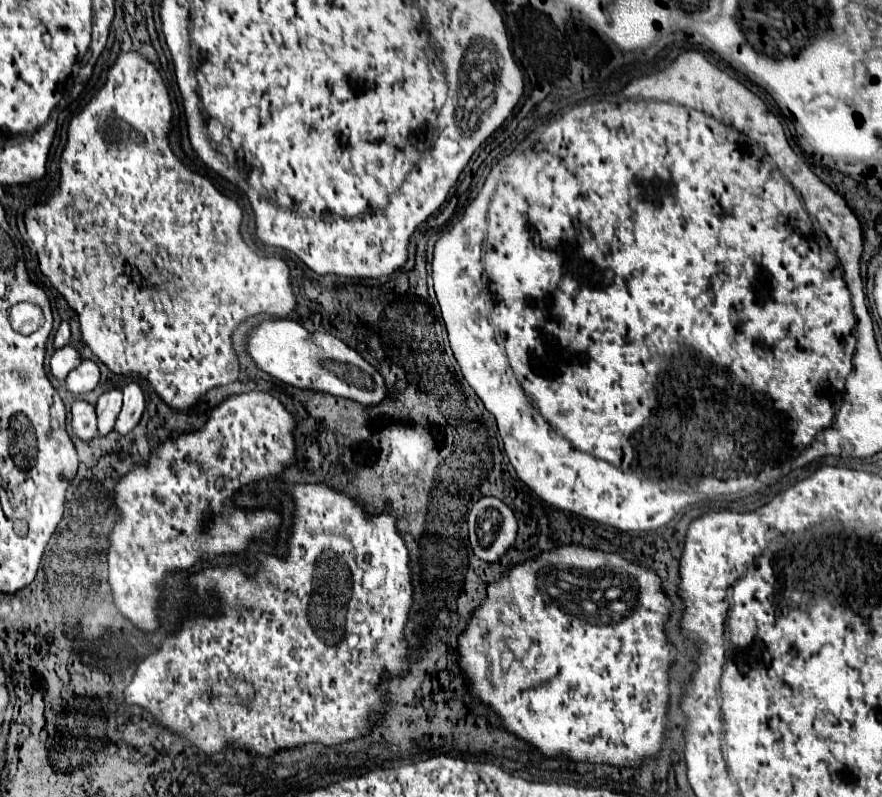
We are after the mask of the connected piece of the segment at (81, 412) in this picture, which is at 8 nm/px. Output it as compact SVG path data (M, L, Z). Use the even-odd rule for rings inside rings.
M78 399L72 405L72 431L84 439L90 441L92 437L98 435L98 425L96 425L96 407L84 399Z

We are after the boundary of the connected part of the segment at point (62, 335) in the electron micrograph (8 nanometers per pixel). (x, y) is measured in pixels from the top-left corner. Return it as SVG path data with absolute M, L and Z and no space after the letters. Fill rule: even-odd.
M62 321L62 325L56 331L54 345L56 347L64 347L64 345L68 345L68 341L70 341L70 321Z

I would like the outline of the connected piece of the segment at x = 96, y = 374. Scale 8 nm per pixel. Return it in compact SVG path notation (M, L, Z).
M84 359L74 371L70 371L70 375L66 377L66 387L70 393L82 395L92 391L100 381L100 369L98 363L92 359Z

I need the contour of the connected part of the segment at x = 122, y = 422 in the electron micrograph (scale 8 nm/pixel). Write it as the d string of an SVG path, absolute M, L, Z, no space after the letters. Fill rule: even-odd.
M136 381L128 383L122 391L124 391L124 405L122 405L122 411L120 411L118 419L116 419L114 429L118 433L126 435L138 425L138 421L140 421L140 417L144 413L144 393L142 393L142 389L140 389L140 385Z

